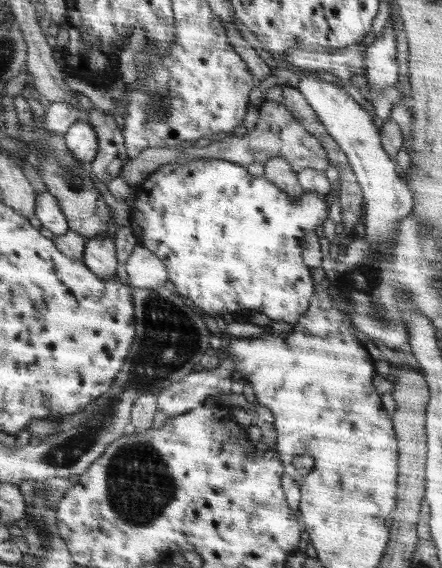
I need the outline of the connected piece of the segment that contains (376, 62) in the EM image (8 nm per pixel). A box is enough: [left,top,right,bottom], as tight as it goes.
[365,20,398,89]

